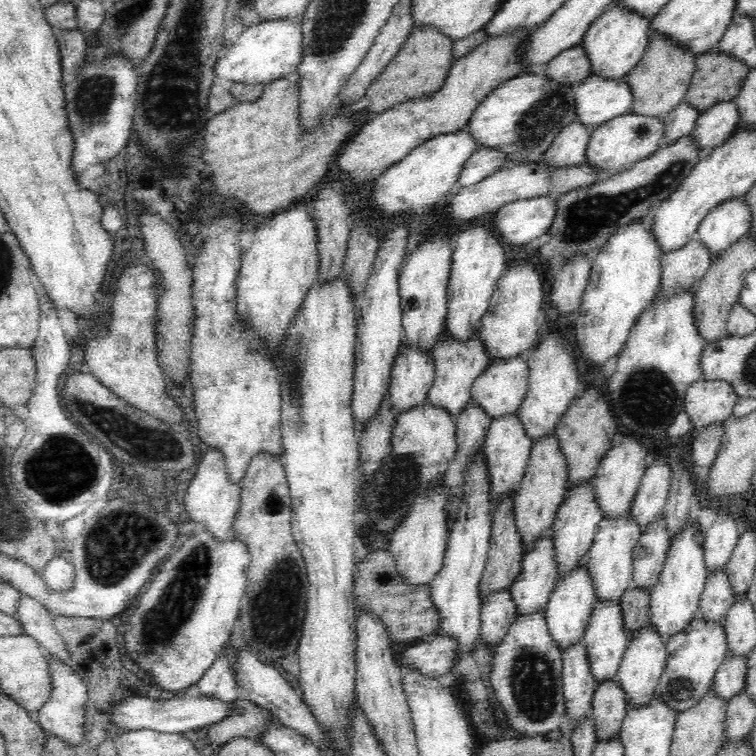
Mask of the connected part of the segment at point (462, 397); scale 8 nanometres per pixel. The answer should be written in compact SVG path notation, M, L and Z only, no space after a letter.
M476 326L467 337L454 337L450 331L442 331L431 346L435 360L435 379L427 392L428 401L442 405L457 416L457 412L471 399L471 388L478 373L489 361L486 343L480 339L479 326Z

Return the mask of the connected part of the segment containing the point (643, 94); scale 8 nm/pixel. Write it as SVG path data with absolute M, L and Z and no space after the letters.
M658 29L651 30L646 50L638 59L635 67L626 75L626 80L630 83L632 93L634 93L634 104L630 111L658 116L670 112L685 98L695 72L696 57L688 47L680 45L666 33L662 33Z

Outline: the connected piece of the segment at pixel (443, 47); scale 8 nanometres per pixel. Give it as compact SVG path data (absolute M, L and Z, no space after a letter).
M434 24L416 25L403 40L395 55L367 86L365 97L371 104L366 110L371 114L378 113L406 99L429 95L438 90L455 61L454 41Z

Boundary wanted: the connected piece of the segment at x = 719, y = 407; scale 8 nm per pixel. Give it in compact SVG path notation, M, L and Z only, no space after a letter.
M704 374L688 385L683 409L693 426L693 433L714 421L728 420L738 393L726 379L706 379Z

